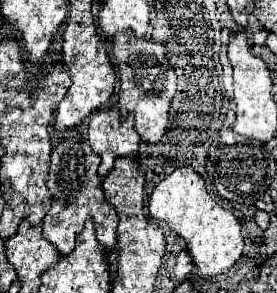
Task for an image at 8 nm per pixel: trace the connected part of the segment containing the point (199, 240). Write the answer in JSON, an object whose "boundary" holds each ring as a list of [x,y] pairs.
{"boundary":[[[180,167],[162,179],[150,195],[150,217],[172,227],[184,241],[200,277],[214,277],[230,269],[242,255],[245,241],[236,215],[220,207],[206,191],[204,179],[190,167]]]}

